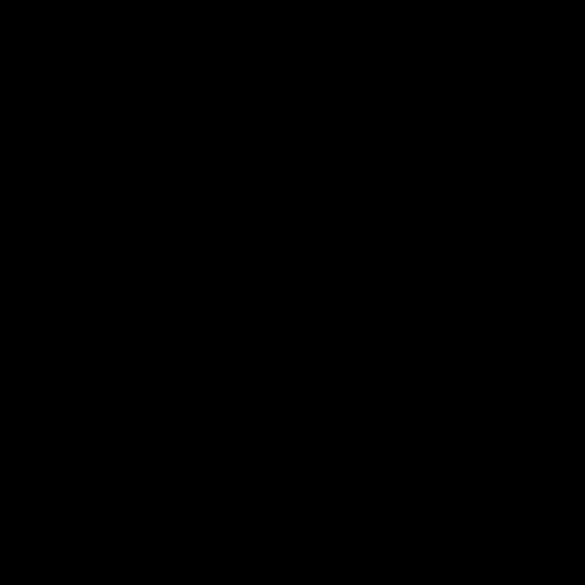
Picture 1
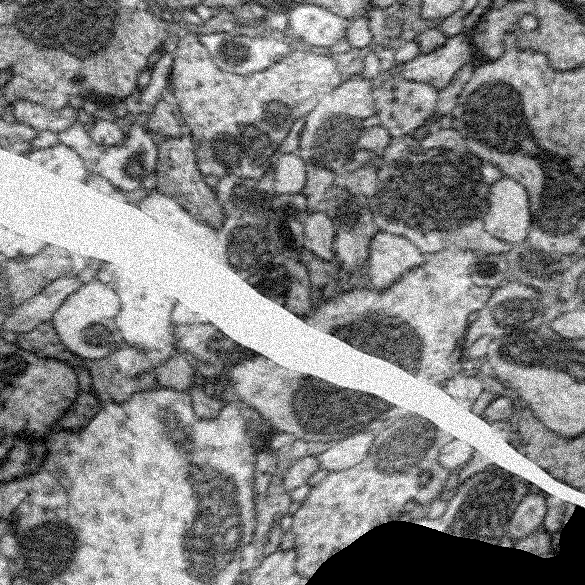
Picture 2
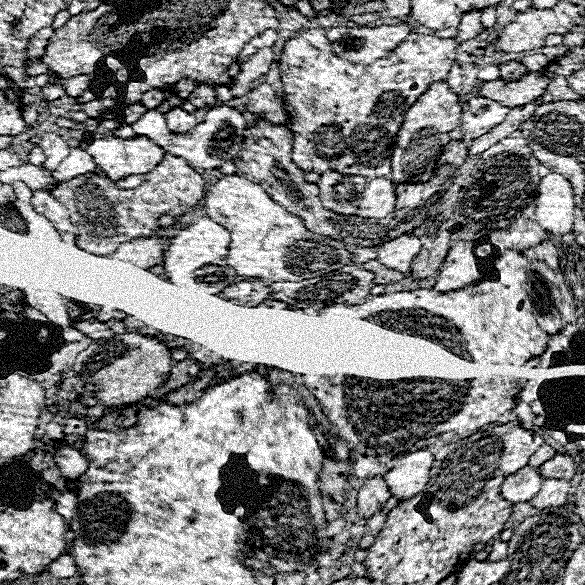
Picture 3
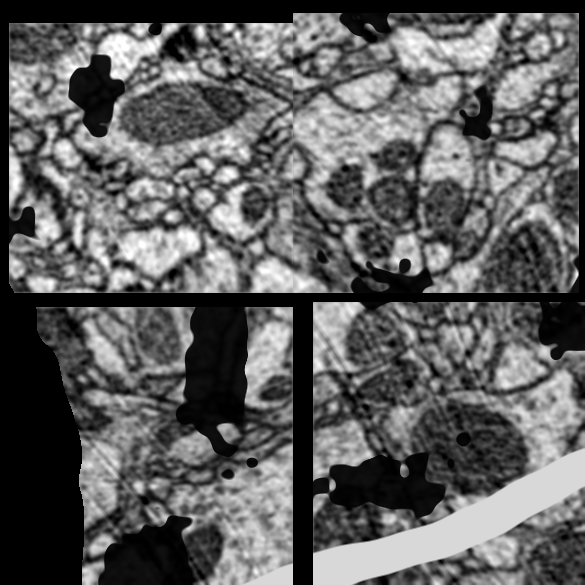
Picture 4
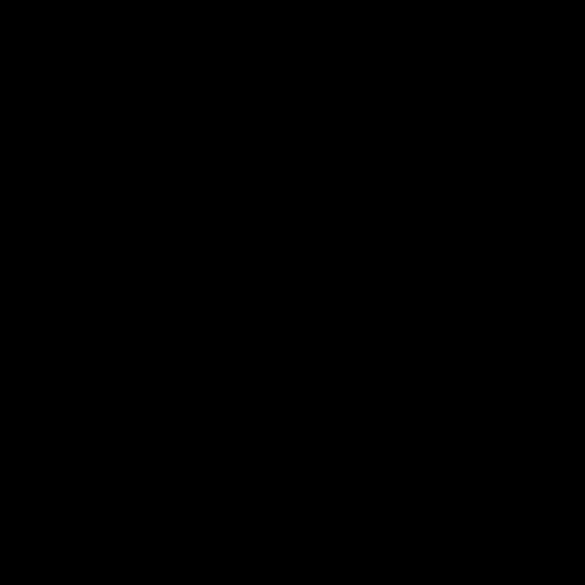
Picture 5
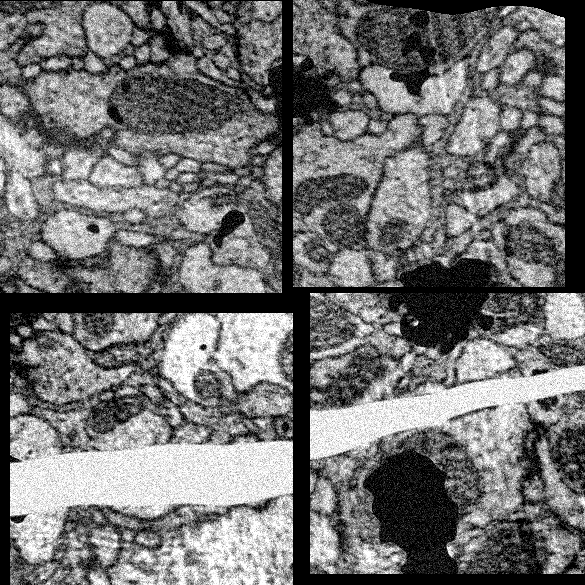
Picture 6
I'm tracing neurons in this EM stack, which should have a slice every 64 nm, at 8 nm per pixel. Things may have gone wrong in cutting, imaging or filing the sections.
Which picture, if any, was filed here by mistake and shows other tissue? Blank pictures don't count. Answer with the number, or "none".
none

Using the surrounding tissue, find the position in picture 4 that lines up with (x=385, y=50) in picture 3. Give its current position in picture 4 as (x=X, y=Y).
(x=379, y=97)

